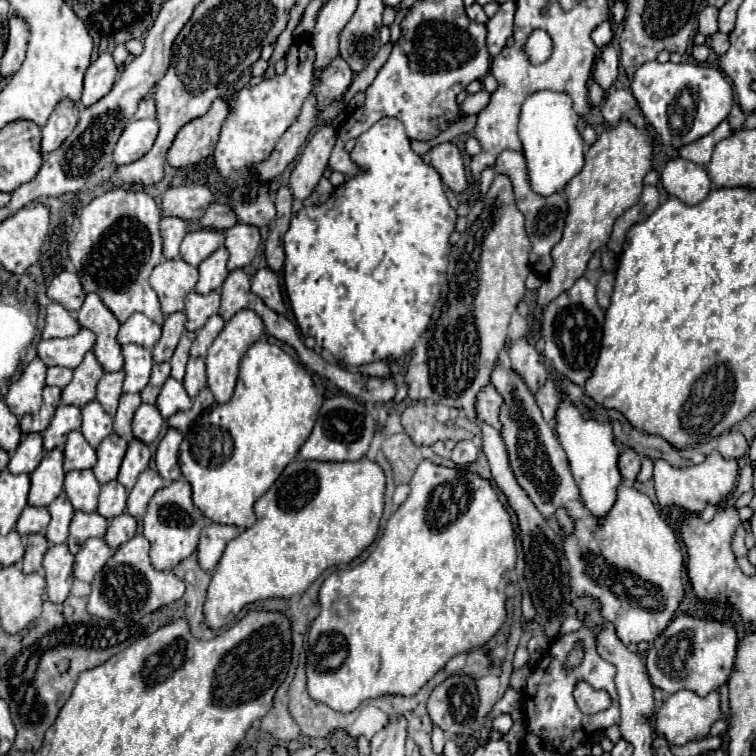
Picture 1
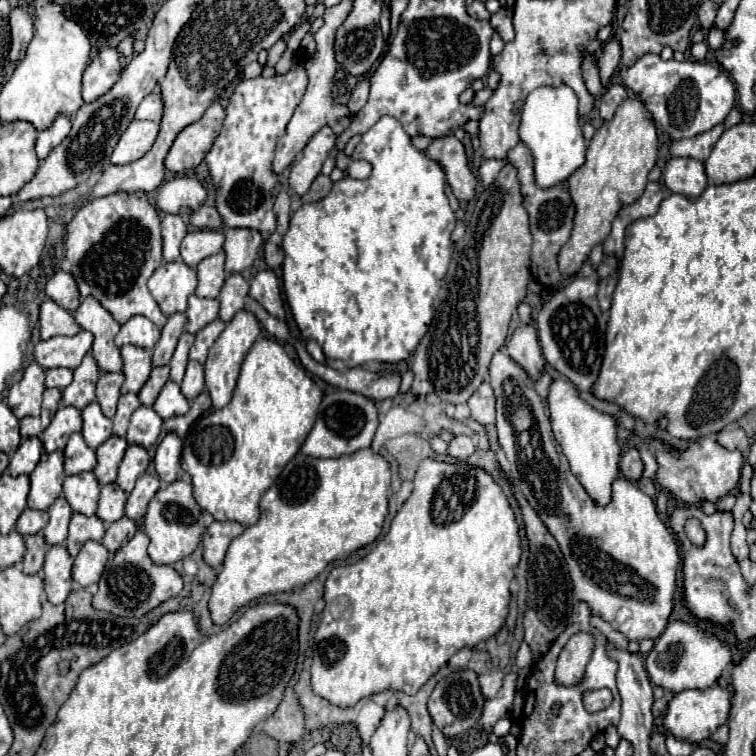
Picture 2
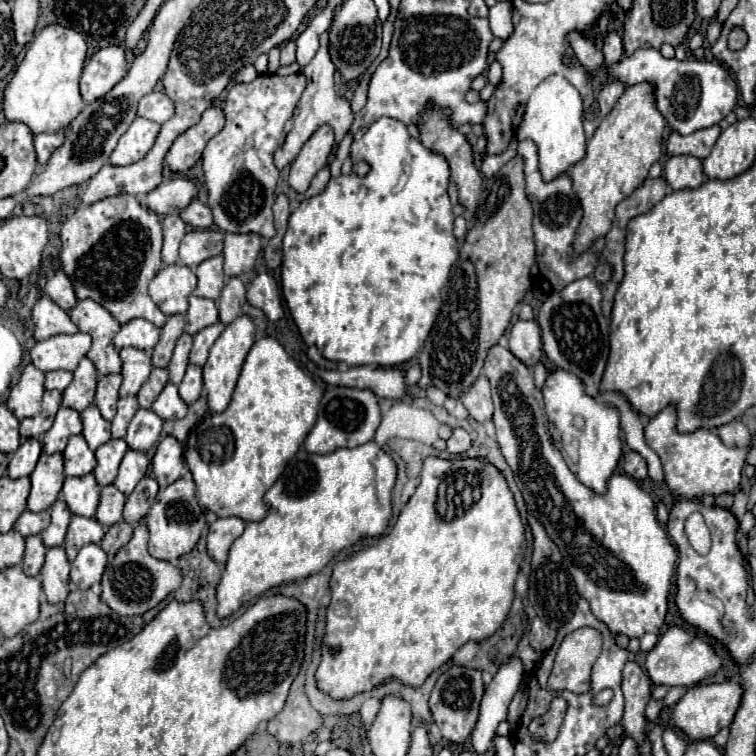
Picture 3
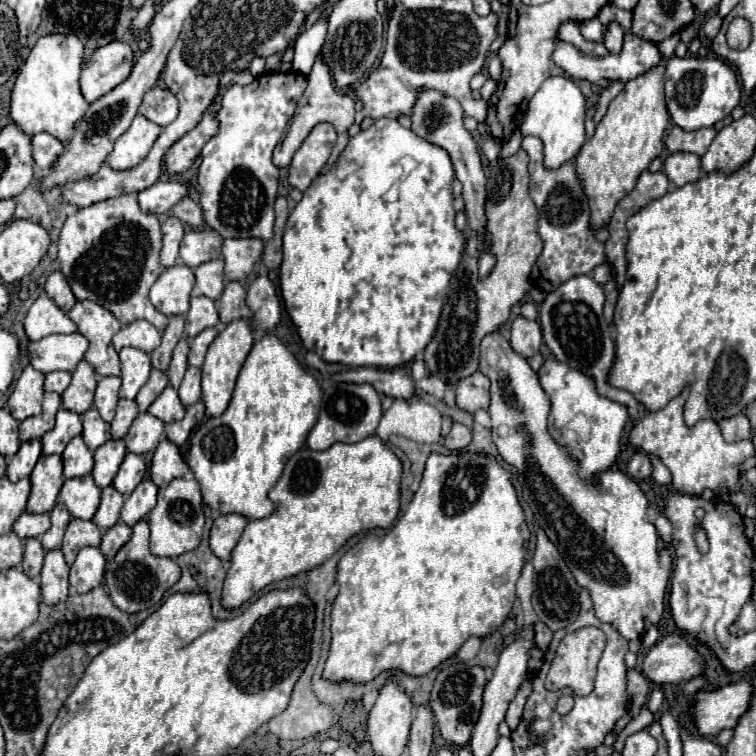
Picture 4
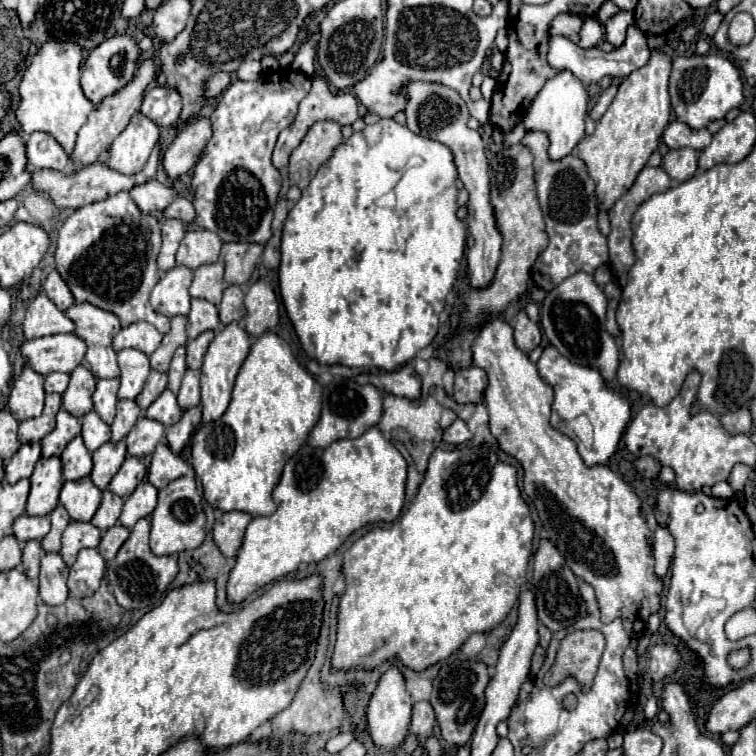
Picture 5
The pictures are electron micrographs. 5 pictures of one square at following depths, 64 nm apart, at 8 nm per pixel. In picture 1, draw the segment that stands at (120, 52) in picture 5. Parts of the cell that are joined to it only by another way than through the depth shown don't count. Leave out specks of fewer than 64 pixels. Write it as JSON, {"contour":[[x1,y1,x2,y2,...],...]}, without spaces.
{"contour":[[110,52,100,54,86,70,84,76,84,92,82,92,82,104,84,106,92,106,96,104,100,98,104,98,112,84,116,82,116,74,118,74,118,66,114,64,114,58]]}

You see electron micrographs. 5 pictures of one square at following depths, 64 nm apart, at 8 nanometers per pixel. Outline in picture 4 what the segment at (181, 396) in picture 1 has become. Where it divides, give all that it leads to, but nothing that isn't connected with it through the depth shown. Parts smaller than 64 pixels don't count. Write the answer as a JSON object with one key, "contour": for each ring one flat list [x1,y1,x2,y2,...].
{"contour":[[166,386,164,392,148,408,148,414,160,418,166,424,182,420,184,412,186,412,186,408,182,406,182,402,178,398,178,392,172,386]]}

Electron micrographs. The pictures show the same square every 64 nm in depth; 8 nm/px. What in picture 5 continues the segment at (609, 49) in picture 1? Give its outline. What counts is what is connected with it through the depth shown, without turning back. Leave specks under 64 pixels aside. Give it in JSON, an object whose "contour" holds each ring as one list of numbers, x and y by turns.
{"contour":[[620,10,618,14,610,16,606,22,604,22,604,28,606,28,606,40,614,46,620,46,624,44,624,38,626,38,626,28,634,24,634,16,632,16,632,10]]}

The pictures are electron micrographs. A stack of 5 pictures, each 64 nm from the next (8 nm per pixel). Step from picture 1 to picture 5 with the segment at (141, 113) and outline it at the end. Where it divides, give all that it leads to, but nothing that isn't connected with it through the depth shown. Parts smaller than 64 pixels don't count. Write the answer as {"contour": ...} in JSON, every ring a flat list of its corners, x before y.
{"contour":[[156,86,144,96,140,112,158,126,172,126,180,118,182,96,174,88]]}

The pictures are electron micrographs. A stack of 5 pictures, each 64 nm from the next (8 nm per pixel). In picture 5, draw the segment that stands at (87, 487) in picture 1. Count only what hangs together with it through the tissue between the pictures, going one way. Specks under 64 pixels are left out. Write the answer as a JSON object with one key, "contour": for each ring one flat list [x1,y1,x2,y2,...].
{"contour":[[86,476,82,480,64,482,60,490,60,504,68,510,70,518,76,522,90,522,102,502,102,490,92,484]]}

